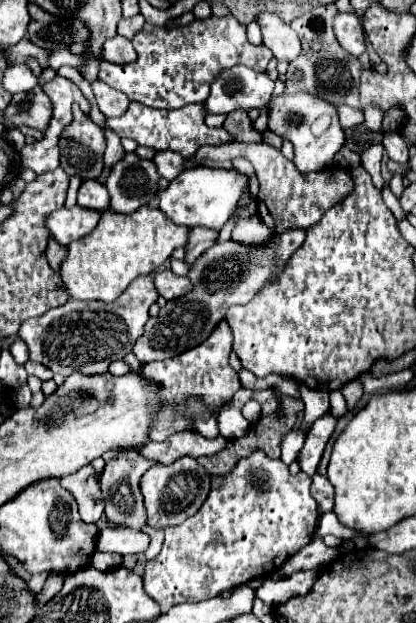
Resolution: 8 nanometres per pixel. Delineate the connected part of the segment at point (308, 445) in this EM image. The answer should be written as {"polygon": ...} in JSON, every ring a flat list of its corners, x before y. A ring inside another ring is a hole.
{"polygon":[[331,413,319,417,315,421,315,425,311,427,311,431,307,433,307,439,305,439,305,445,301,449,301,455,299,455,299,465,301,465,301,471,305,471,309,477,315,475,317,471,317,465,321,461,321,455,323,455,323,449,335,429,335,417]]}

